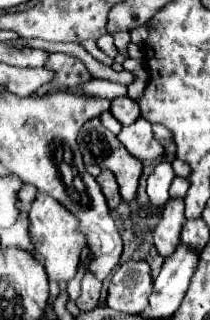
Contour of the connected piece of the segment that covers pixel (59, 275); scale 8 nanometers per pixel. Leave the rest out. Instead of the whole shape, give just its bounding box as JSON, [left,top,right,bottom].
[29,195,85,283]

